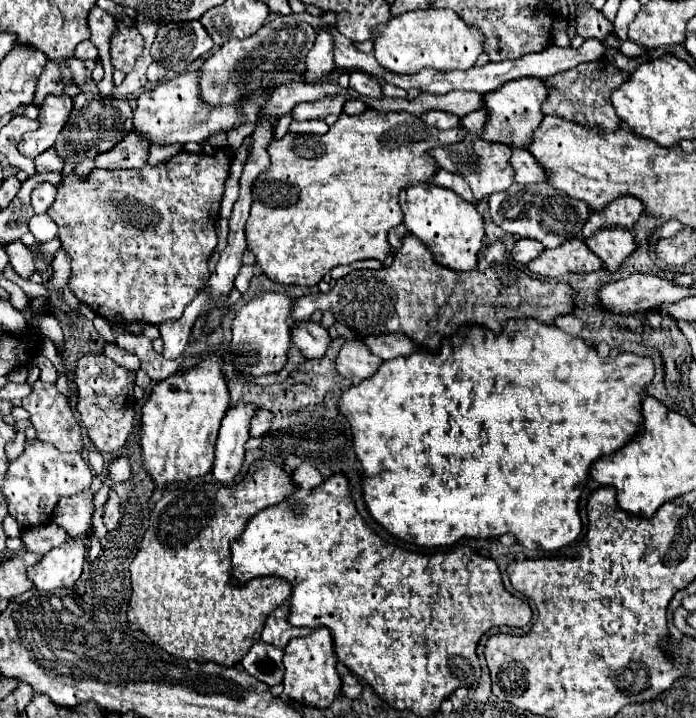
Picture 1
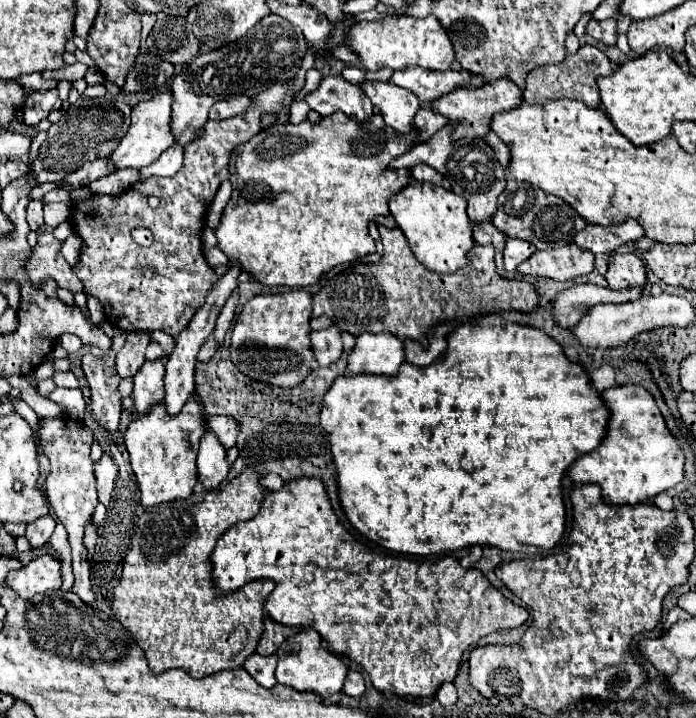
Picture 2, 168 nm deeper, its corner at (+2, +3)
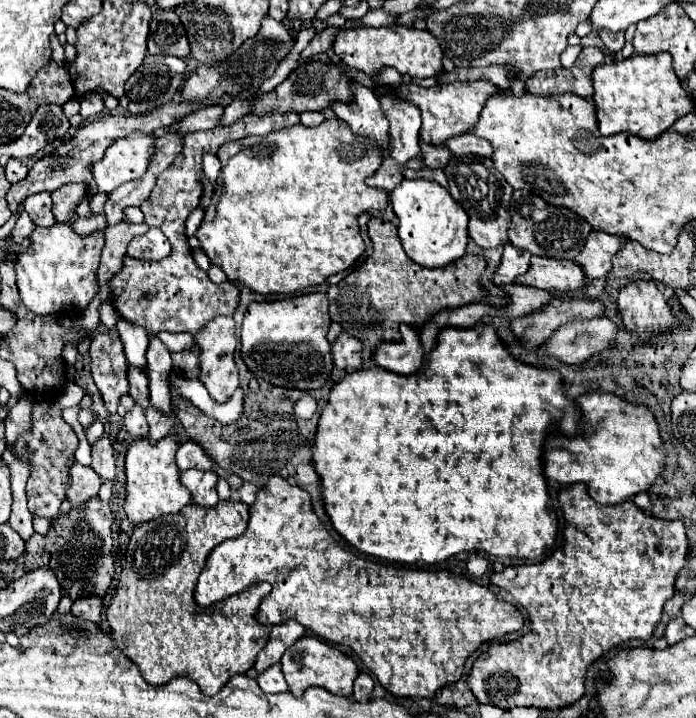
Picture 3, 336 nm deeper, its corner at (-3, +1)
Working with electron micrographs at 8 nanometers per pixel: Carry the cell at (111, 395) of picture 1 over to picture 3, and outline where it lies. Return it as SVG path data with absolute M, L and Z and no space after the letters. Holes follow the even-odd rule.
M108 331L96 333L90 347L90 359L92 359L92 377L102 393L104 405L110 413L116 413L118 399L122 395L128 395L128 379L126 379L128 363L118 335Z

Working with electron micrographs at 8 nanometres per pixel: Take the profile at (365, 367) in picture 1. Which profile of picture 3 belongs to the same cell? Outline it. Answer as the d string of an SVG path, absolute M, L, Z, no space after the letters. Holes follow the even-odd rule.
M406 324L400 325L402 340L400 343L380 343L374 353L376 365L394 371L398 375L416 373L422 367L424 351L420 345L420 330Z

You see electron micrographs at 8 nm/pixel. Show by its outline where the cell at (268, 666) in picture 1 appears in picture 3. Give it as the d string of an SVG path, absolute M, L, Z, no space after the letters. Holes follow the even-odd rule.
M278 663L268 667L262 675L258 675L256 681L258 681L258 685L264 693L284 693L284 691L288 691L286 679L282 675L282 667Z

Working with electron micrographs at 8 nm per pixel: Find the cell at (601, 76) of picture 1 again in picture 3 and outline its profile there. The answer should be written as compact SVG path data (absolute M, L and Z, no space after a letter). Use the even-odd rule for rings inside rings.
M584 47L570 69L538 71L526 81L526 91L534 95L576 93L578 97L592 97L592 71L604 63L604 53L598 47Z

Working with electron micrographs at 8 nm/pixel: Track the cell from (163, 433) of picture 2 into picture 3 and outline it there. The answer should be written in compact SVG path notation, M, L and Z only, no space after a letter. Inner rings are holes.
M168 435L164 437L162 441L158 441L156 445L150 445L148 439L136 439L130 443L128 447L128 453L126 453L126 497L124 497L124 513L128 517L130 523L134 525L140 525L140 523L146 523L150 519L158 519L162 515L168 515L168 513L178 513L184 505L190 503L190 491L186 487L180 485L180 471L176 467L176 461L174 461L174 455L176 455L176 447L178 447L178 439L174 435Z

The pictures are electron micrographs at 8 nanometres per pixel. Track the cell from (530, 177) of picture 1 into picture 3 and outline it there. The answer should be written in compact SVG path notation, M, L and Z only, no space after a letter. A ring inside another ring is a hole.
M454 135L454 139L448 139L444 143L450 153L454 157L468 157L468 155L476 155L476 157L490 157L492 155L492 147L486 139L478 139L476 135Z

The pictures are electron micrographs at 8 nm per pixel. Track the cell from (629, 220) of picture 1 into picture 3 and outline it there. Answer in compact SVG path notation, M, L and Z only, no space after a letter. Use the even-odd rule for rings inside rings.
M592 231L588 235L584 249L576 257L576 263L582 267L586 281L606 277L610 273L610 269L612 269L610 259L612 259L614 251L618 251L622 247L624 241L626 241L624 237L608 235L602 231Z

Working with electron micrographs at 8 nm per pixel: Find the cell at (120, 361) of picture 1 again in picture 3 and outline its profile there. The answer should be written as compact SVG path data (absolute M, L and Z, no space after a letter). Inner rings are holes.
M130 367L128 369L128 381L130 381L130 397L136 403L142 403L142 407L146 409L150 403L148 403L148 379L146 379L144 369Z

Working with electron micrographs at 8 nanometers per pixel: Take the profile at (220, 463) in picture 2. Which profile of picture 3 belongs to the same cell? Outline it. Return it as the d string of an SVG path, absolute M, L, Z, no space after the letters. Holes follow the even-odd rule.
M184 471L180 475L182 485L190 491L192 495L192 503L200 505L200 507L216 507L218 503L218 495L216 495L216 473L212 471Z

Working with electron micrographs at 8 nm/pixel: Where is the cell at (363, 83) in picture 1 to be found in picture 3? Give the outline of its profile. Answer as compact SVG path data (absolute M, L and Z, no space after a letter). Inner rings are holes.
M380 97L382 109L390 121L390 157L404 165L410 159L420 159L420 139L418 131L422 127L420 111L412 103L404 103L396 97Z

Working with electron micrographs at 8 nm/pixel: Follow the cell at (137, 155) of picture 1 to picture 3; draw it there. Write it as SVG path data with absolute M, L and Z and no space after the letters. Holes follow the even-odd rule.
M84 183L62 185L52 193L52 213L56 223L68 223L76 215L76 207L84 197Z

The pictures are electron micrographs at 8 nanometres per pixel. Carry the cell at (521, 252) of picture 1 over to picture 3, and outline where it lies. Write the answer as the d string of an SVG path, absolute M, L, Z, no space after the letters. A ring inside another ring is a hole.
M504 245L504 253L502 253L502 259L500 259L500 265L496 267L494 271L494 277L492 281L496 285L506 285L506 283L514 283L514 279L522 273L528 271L530 267L530 253L528 251L522 251L522 249L516 249L514 245Z

